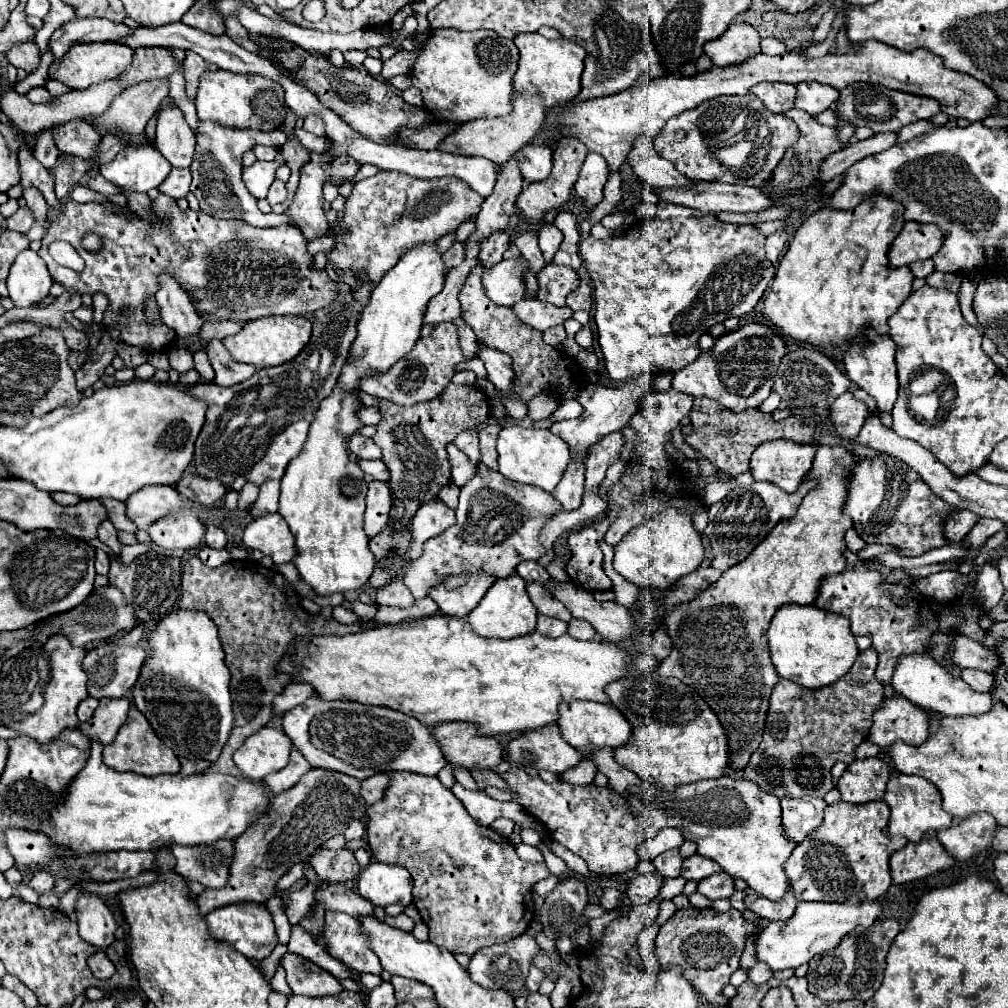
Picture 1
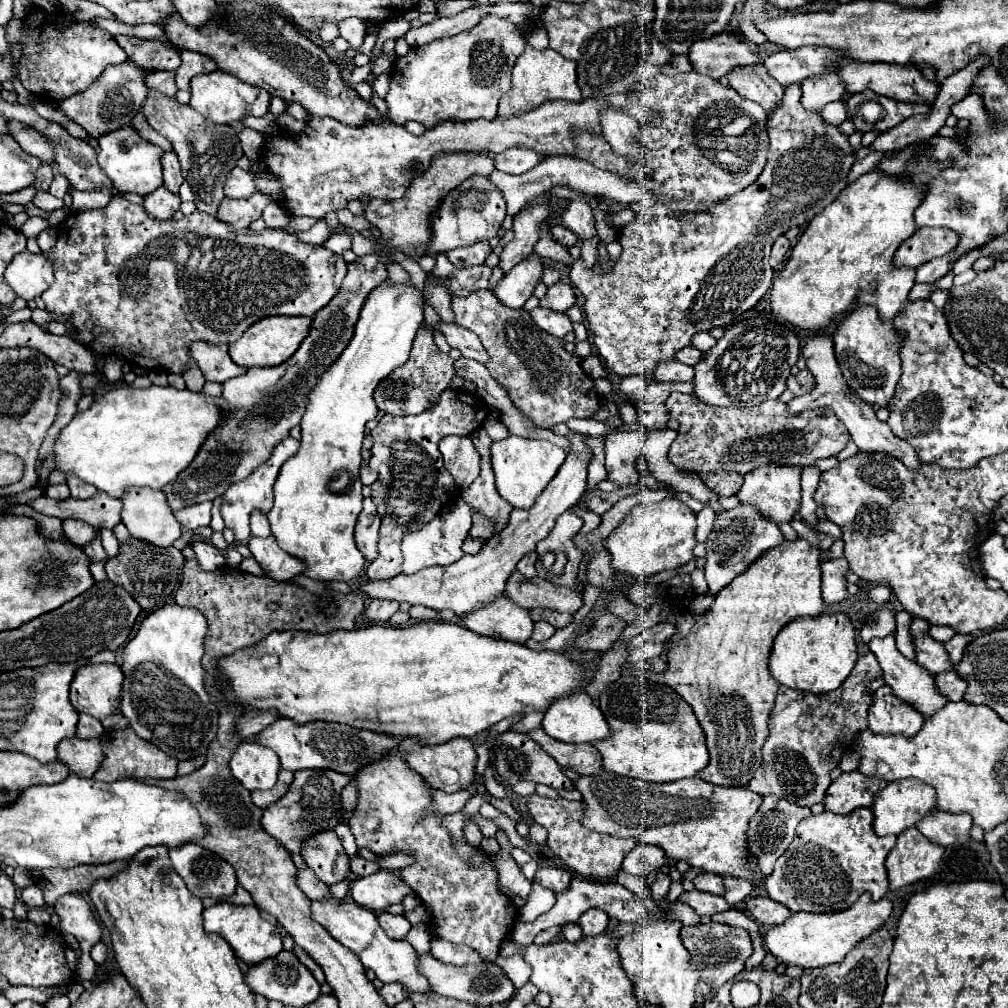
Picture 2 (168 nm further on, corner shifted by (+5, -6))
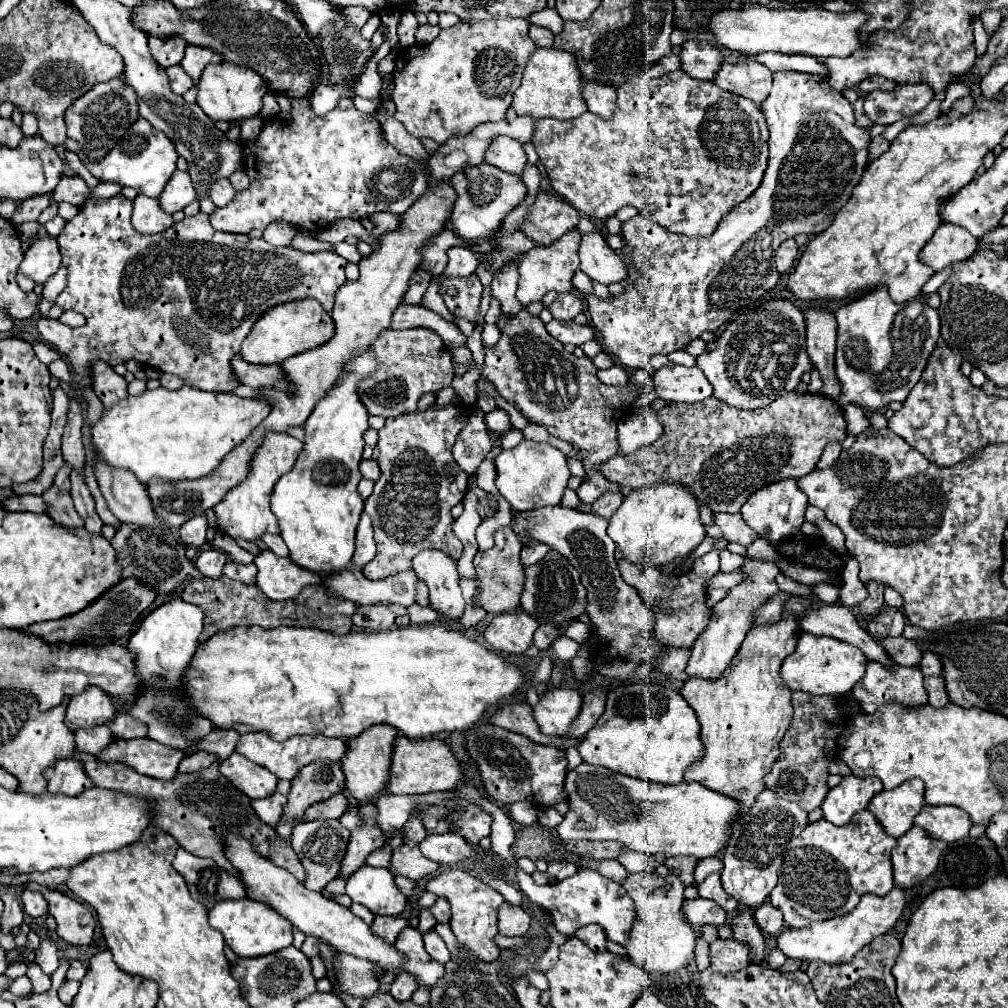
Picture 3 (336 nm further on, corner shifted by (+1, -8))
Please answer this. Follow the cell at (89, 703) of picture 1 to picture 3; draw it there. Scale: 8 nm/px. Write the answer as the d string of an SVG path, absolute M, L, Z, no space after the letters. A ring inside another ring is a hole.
M108 726L76 730L76 750L88 752L92 756L96 756L96 752L100 752L100 748L104 748L104 744L108 744L110 740L112 732Z

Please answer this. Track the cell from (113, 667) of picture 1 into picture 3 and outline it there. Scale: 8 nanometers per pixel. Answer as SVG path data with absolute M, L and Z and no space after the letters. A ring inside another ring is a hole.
M86 686L78 696L72 696L68 704L66 724L72 730L78 728L94 728L106 724L114 718L116 706L112 696L98 686Z

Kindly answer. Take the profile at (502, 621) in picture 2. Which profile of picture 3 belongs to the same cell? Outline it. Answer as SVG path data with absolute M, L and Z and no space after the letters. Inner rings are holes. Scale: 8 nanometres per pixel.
M514 610L514 612L496 614L488 622L484 630L484 638L498 652L524 654L532 644L532 636L536 628L538 628L536 618L532 618L522 610Z

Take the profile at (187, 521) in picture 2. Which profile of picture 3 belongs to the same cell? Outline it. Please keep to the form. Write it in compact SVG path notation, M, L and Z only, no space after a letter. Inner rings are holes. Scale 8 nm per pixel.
M204 514L190 518L182 528L180 528L180 538L188 546L202 546L206 542L206 530L208 530L208 518Z

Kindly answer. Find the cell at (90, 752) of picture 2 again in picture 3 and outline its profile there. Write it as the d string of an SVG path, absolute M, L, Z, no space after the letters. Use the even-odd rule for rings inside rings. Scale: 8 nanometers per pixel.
M74 756L58 760L54 766L44 770L44 776L48 780L48 790L64 792L68 796L76 796L84 788L92 786L92 780L86 774L84 764Z

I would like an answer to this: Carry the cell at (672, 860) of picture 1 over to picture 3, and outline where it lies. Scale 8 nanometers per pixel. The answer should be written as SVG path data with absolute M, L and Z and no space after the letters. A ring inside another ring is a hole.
M630 874L622 886L628 890L628 896L636 904L636 924L630 932L628 942L624 948L632 962L646 972L678 972L688 968L694 962L694 948L696 948L696 934L692 924L684 920L682 902L684 902L684 884L678 876L658 876L650 874Z

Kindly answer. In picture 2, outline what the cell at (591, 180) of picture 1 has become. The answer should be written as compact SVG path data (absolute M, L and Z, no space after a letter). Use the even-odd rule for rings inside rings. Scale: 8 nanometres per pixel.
M582 198L570 202L570 208L562 216L562 224L570 228L580 240L590 240L596 236L592 208Z

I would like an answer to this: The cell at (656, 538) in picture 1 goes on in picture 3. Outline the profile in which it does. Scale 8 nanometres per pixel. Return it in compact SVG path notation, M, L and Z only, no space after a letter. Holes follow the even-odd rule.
M662 484L662 486L642 488L642 490L630 490L626 494L626 500L622 502L622 506L610 518L608 536L616 542L618 552L626 560L630 560L632 564L648 564L648 562L652 562L656 566L664 566L664 564L688 558L694 552L694 548L706 538L706 532L704 532L704 526L700 522L696 498L690 492L686 492L680 484Z

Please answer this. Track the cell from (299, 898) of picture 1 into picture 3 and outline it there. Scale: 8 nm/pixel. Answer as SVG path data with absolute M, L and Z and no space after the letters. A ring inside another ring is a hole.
M310 820L310 822L298 822L292 832L292 848L300 862L306 868L306 882L304 886L308 890L320 892L330 880L334 880L340 872L342 858L346 854L350 832L346 828L340 828L338 820Z

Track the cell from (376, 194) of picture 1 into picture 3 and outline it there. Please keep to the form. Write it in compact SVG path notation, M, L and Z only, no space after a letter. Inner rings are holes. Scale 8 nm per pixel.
M480 164L480 168L466 168L464 172L452 176L450 182L456 182L458 192L456 210L454 216L450 218L450 226L454 234L468 244L490 240L502 226L506 214L512 212L512 208L526 196L526 186L520 176L500 172L490 164Z

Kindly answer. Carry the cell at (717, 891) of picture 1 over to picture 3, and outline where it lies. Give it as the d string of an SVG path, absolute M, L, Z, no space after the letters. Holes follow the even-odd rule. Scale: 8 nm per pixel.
M696 898L696 900L684 900L682 912L690 924L702 926L702 924L714 924L720 926L726 922L726 912L720 908L716 902L706 900L706 898Z

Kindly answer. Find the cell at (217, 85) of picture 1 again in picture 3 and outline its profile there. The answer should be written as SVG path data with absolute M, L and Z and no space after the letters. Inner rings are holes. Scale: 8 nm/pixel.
M210 64L204 68L200 82L196 84L198 96L196 104L212 118L212 120L226 120L226 122L236 122L236 120L246 120L252 116L258 116L262 110L262 98L268 92L264 80L256 76L250 68L240 68L236 64Z

